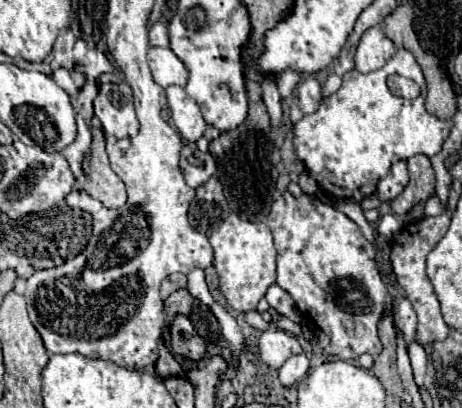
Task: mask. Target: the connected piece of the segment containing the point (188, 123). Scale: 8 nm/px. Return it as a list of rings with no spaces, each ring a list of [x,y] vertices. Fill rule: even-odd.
[[[175,85],[167,87],[167,101],[173,123],[179,129],[181,137],[195,143],[207,127],[199,105],[183,91],[183,87],[175,87]]]

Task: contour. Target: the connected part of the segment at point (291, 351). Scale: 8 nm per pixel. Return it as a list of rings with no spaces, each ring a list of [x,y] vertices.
[[[269,327],[259,337],[261,359],[273,369],[279,369],[291,355],[295,355],[299,351],[301,351],[301,345],[299,345],[297,337],[279,327]]]

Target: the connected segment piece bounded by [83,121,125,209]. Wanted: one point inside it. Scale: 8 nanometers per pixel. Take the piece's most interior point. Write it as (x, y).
(104, 185)

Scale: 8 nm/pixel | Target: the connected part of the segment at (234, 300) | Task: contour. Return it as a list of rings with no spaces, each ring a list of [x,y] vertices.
[[[231,213],[223,225],[211,235],[211,247],[215,251],[213,255],[213,267],[221,273],[219,275],[219,289],[227,303],[237,311],[251,311],[257,307],[259,299],[265,295],[267,287],[275,283],[275,247],[273,247],[273,235],[265,223],[251,223],[239,219],[237,213]]]

